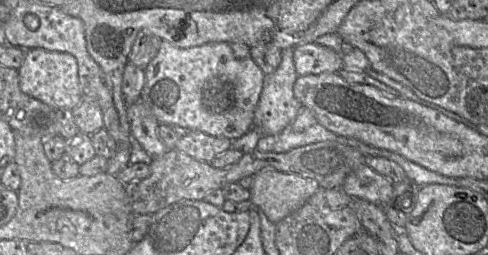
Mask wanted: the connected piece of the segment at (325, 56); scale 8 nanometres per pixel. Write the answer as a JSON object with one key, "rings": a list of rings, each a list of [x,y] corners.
{"rings":[[[317,42],[295,46],[293,56],[298,75],[339,73],[343,68],[342,54]]]}

